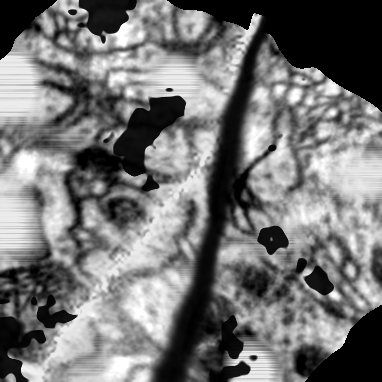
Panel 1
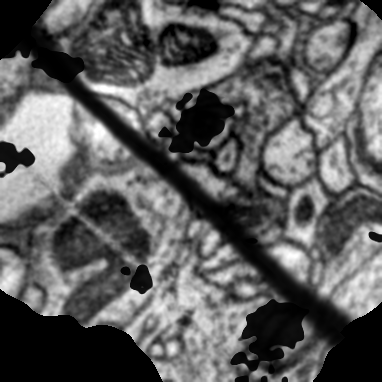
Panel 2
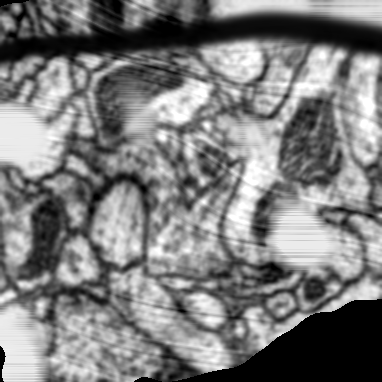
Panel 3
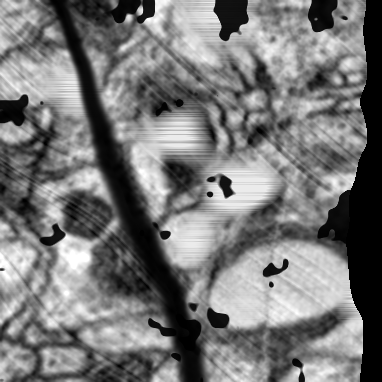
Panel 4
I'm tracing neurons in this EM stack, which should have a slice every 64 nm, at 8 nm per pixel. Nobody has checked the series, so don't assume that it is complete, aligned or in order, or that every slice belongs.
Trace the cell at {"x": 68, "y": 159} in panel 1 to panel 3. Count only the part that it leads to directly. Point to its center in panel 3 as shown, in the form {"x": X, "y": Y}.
{"x": 297, "y": 165}

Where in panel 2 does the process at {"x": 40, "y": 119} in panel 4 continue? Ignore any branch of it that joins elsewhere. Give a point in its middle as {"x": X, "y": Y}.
{"x": 299, "y": 82}

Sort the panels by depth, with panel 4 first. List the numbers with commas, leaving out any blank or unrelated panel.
4, 3, 2, 1

